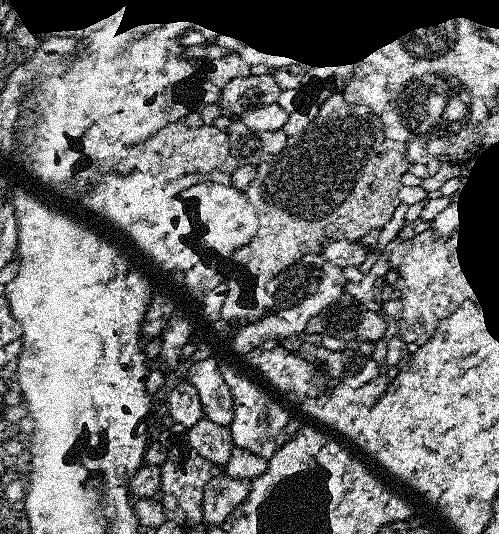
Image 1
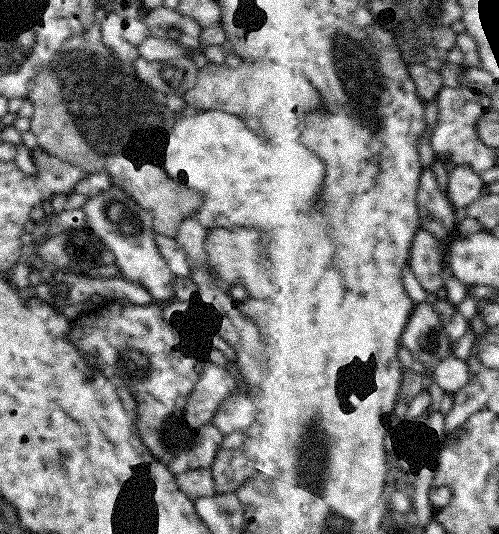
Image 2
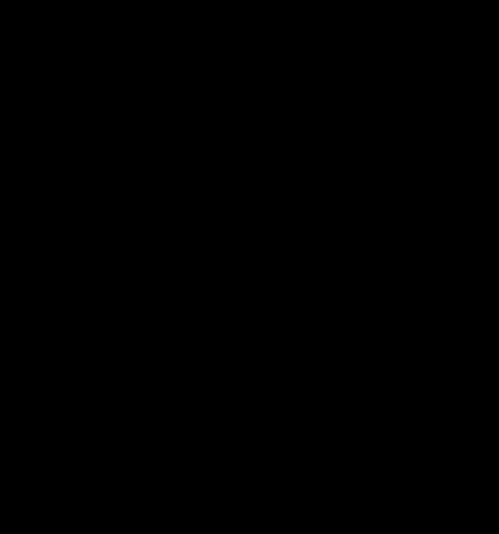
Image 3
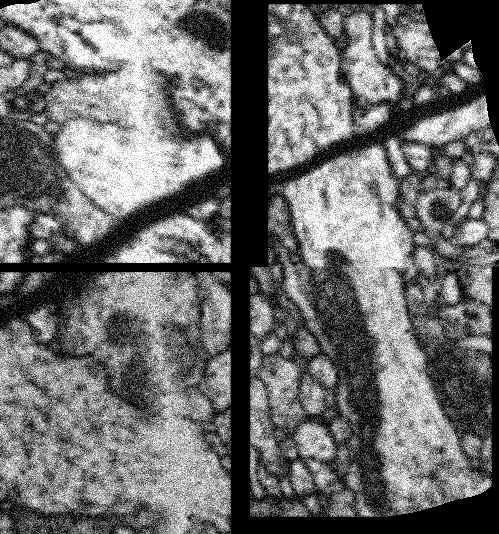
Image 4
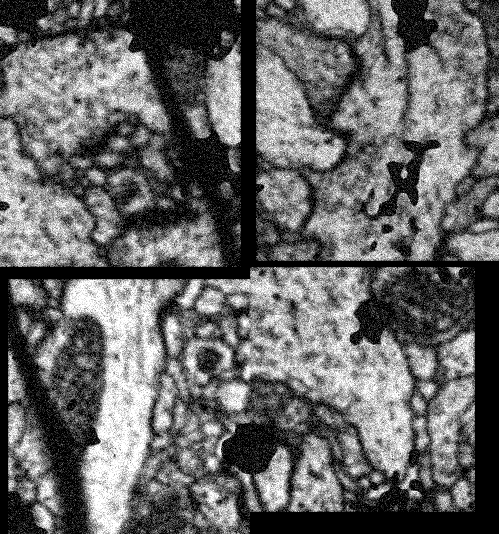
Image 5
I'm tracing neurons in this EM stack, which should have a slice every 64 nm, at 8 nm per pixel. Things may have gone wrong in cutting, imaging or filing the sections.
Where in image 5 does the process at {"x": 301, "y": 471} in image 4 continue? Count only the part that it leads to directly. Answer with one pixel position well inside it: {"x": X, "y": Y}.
{"x": 461, "y": 493}

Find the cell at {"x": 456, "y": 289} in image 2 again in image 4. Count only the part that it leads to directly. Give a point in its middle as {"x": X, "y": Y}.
{"x": 444, "y": 165}

